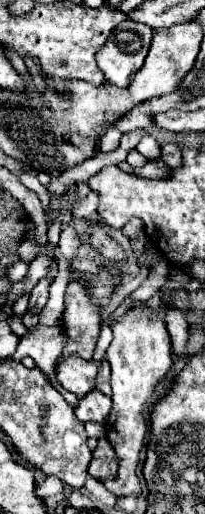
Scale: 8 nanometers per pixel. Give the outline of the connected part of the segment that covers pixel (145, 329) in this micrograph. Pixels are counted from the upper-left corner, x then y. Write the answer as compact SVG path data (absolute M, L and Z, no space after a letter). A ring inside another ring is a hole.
M135 302L133 308L125 312L113 324L113 340L107 348L107 360L111 364L113 408L105 422L105 434L117 454L119 470L113 478L103 480L103 484L115 496L135 496L137 498L141 496L141 480L137 476L137 466L139 466L139 456L141 456L145 436L149 432L147 406L157 386L165 380L173 364L171 340L169 340L165 322L159 316L147 318L143 314L143 306Z

